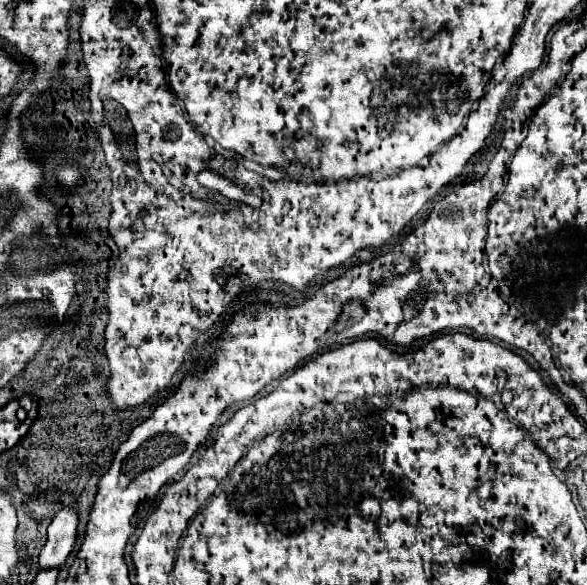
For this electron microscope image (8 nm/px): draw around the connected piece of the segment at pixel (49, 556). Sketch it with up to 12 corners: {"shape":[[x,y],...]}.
{"shape":[[63,507],[49,525],[41,569],[65,563],[77,539],[77,507]]}

